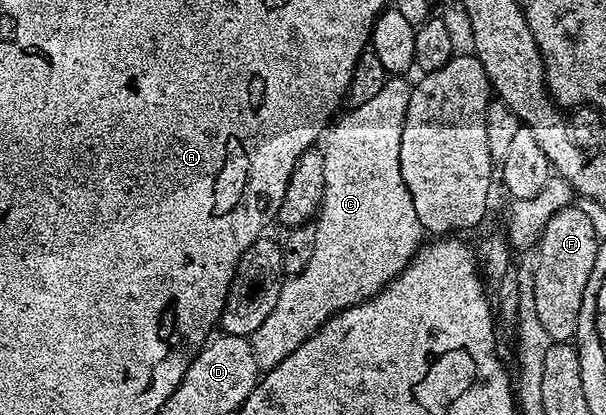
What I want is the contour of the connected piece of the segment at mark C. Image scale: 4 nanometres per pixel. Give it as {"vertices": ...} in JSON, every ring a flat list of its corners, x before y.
{"vertices":[[387,77,378,94,374,94,374,98,362,102,362,106,357,108,348,108,325,131,322,137,322,151,326,162,326,186,324,201,321,202,319,213,314,220,314,254,310,254,306,270,283,281,274,310,267,315,262,326,251,334,254,358,257,359,260,370,278,366,282,358,298,350,298,346,302,346,306,338,316,333,337,312,350,307,351,304,360,304,371,296,376,296,384,285,399,276,401,270,416,257,426,233,418,222,414,198,410,198,410,190,406,190,406,182,402,182,400,165,402,130,411,93,409,80]]}

